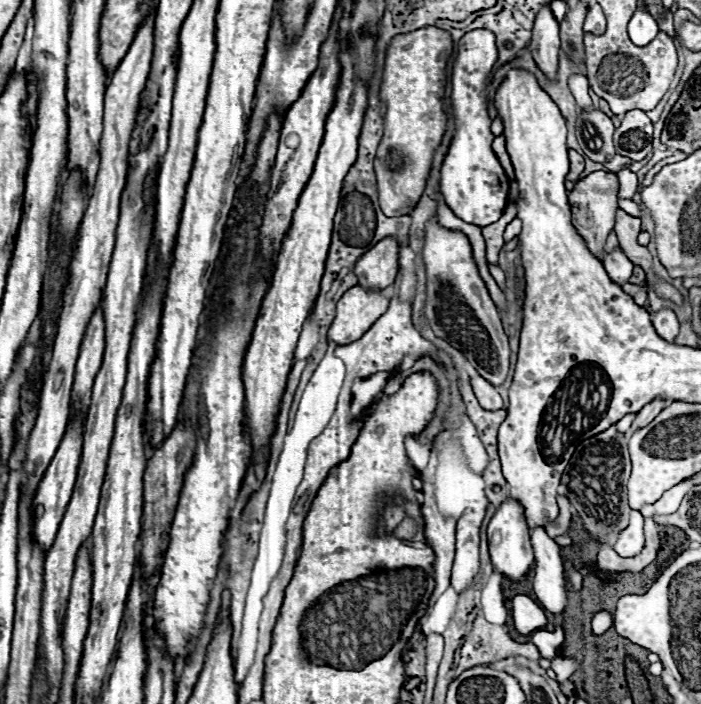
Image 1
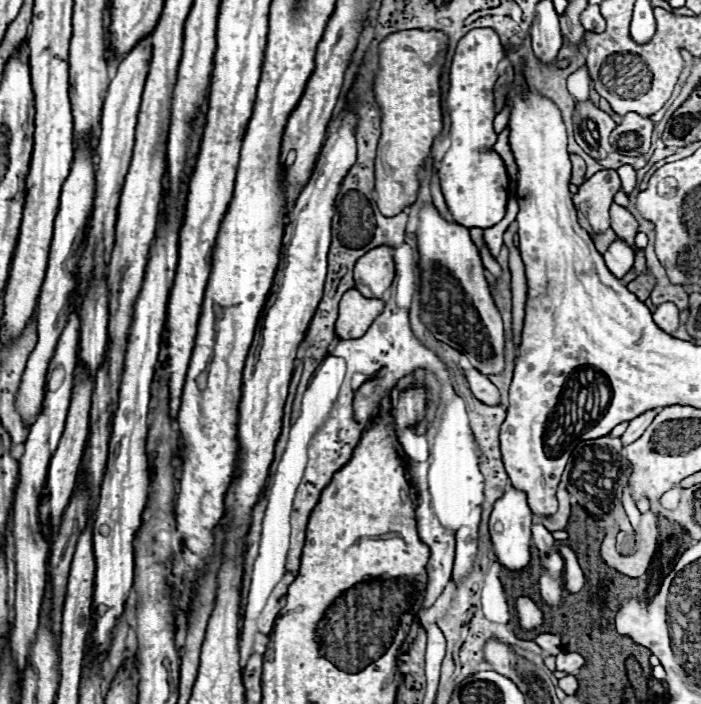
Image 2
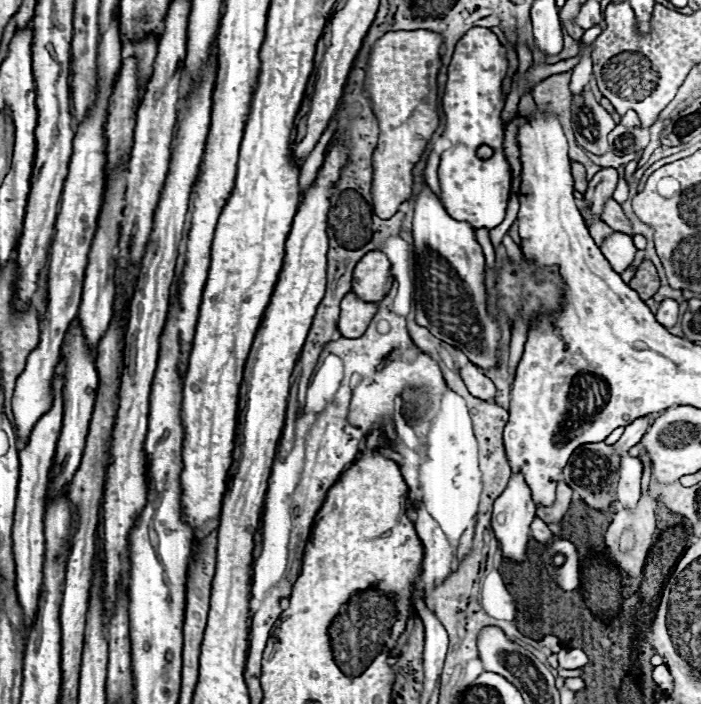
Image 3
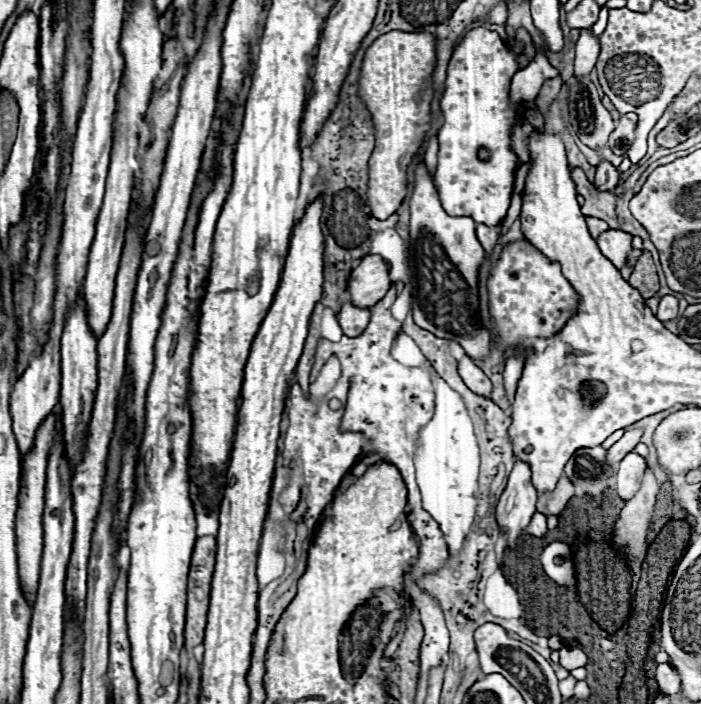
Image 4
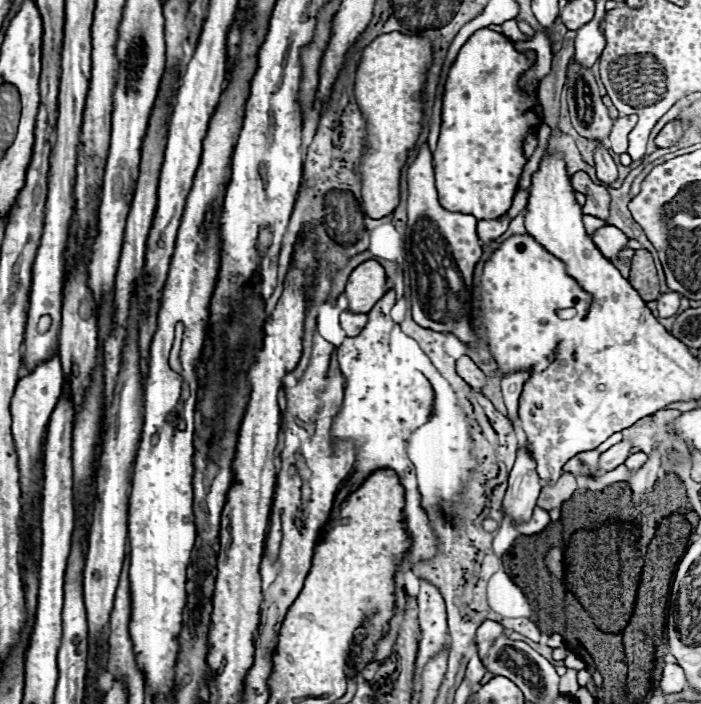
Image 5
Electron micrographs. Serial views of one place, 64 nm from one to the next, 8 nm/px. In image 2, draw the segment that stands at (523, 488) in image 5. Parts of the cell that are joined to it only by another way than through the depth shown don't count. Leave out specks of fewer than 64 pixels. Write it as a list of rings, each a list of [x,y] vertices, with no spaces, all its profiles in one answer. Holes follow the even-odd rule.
[[[510,486],[502,498],[494,502],[494,510],[490,516],[490,536],[494,544],[494,552],[498,562],[508,570],[522,570],[530,562],[530,526],[534,514],[530,512],[526,492]]]

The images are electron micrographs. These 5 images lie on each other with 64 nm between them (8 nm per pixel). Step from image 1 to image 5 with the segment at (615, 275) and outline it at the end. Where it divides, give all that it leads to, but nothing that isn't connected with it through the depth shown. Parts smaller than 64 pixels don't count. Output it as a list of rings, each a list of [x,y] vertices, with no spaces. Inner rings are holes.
[[[602,226],[598,228],[594,234],[592,234],[592,240],[594,244],[598,246],[598,250],[606,256],[606,258],[616,258],[620,250],[624,250],[628,238],[624,236],[622,230],[618,230],[616,226]]]

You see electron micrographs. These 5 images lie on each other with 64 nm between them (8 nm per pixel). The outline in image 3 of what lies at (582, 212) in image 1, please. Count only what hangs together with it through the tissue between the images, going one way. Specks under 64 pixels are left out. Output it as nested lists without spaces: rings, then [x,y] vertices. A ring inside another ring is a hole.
[[[602,168],[600,172],[596,172],[596,176],[588,182],[588,190],[584,194],[584,204],[588,206],[588,210],[584,212],[586,220],[600,220],[600,212],[604,202],[612,196],[614,188],[618,184],[618,172],[616,168]]]

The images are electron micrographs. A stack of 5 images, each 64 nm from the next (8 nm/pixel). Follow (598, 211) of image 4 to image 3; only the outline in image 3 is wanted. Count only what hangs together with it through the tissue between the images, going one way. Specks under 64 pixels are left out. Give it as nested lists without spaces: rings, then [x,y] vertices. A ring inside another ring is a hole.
[[[572,162],[572,176],[574,176],[574,188],[576,188],[580,194],[586,192],[586,184],[588,184],[588,180],[586,180],[586,170],[584,170],[582,164]],[[614,198],[606,200],[604,210],[600,212],[600,218],[602,218],[610,228],[614,228],[616,232],[624,232],[624,234],[630,234],[630,236],[632,236],[630,222],[628,222],[628,218],[624,216],[624,212],[622,212],[620,204],[618,204]]]

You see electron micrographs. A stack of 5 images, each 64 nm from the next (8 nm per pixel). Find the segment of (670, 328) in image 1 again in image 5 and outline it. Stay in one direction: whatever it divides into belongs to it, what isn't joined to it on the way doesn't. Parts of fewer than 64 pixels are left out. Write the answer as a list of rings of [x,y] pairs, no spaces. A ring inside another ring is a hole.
[[[666,292],[658,298],[658,312],[660,312],[660,318],[670,318],[676,314],[680,306],[680,294],[678,292]]]

